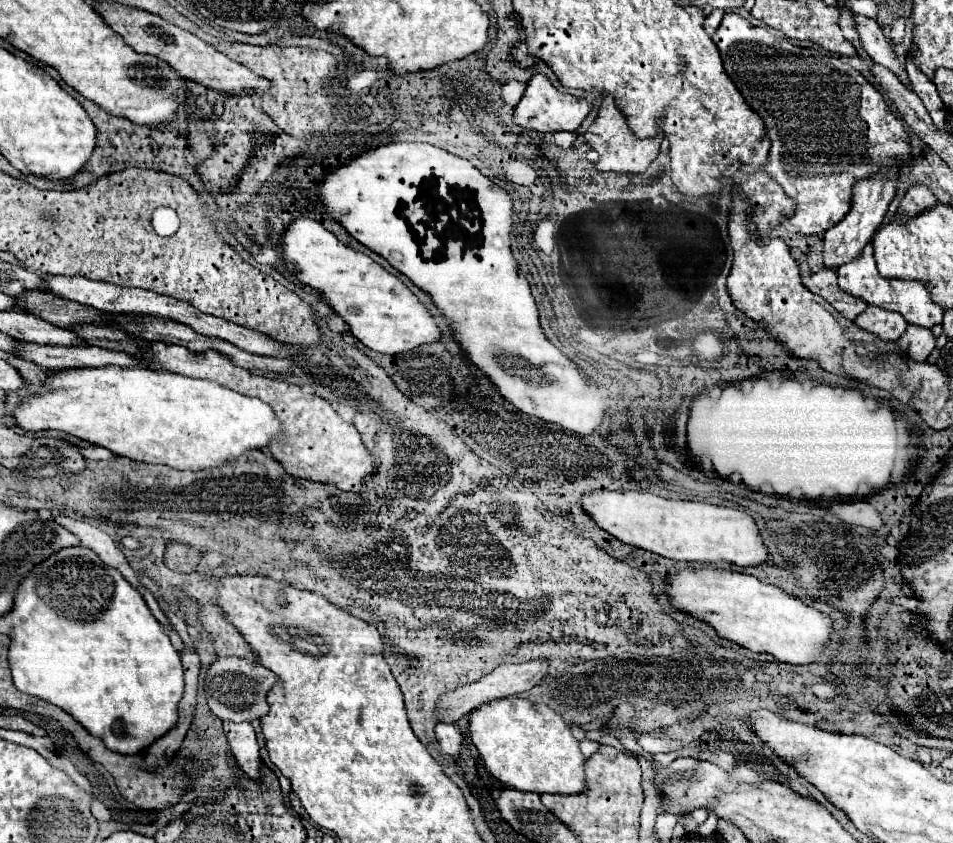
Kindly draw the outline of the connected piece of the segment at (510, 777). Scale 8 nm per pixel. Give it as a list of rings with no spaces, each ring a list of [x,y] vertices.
[[[501,698],[469,714],[469,734],[487,770],[509,788],[537,794],[581,794],[585,756],[565,720],[555,710],[523,698]]]

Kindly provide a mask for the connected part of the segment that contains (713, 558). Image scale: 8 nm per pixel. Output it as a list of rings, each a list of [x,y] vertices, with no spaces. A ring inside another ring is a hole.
[[[591,492],[581,498],[585,512],[611,536],[653,554],[685,562],[729,562],[739,568],[767,562],[769,550],[757,522],[743,510],[697,500],[669,500],[651,492]]]

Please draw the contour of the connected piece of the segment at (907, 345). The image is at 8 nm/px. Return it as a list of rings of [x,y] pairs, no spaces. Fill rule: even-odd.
[[[907,326],[905,334],[897,340],[899,350],[911,356],[913,360],[927,360],[927,356],[933,352],[937,338],[933,336],[931,328],[925,326]]]

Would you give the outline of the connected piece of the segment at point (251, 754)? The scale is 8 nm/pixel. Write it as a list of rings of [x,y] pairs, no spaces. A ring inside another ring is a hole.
[[[223,722],[223,730],[229,742],[229,748],[237,760],[237,764],[247,772],[249,778],[261,780],[259,778],[259,768],[261,768],[261,758],[259,758],[259,742],[255,736],[255,730],[251,724],[235,724],[235,722]]]

